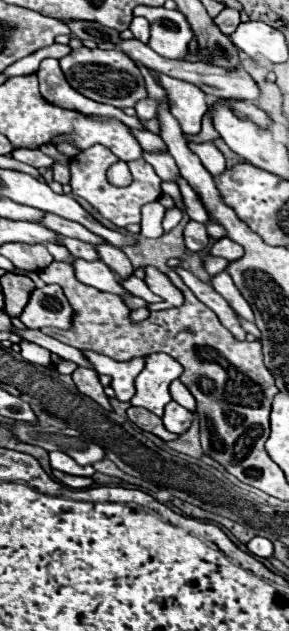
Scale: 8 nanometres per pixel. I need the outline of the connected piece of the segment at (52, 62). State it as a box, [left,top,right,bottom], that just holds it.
[37,58,143,128]

